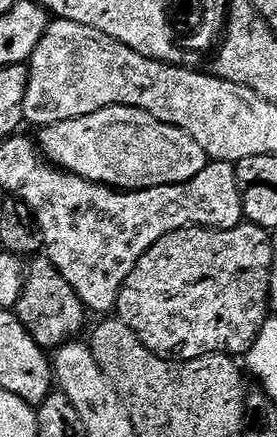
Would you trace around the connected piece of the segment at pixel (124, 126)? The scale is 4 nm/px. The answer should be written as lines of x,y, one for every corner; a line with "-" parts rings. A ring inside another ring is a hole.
109,106
76,120
43,126
36,141
60,170
116,190
147,190
192,180
208,161
204,148
180,128
156,120
134,106

